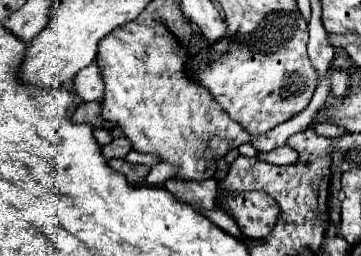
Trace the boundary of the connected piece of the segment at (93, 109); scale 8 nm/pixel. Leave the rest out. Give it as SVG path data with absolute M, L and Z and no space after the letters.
M86 102L86 104L80 104L80 106L74 110L72 120L74 120L74 122L90 124L90 126L94 126L94 128L104 128L104 118L102 118L100 102Z

